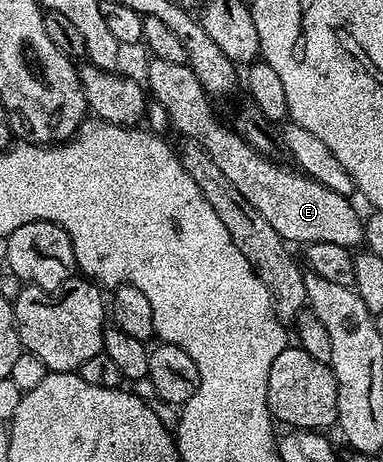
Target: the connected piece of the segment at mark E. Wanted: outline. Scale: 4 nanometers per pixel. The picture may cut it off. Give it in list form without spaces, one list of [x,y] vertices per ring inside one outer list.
[[[152,58],[150,62],[145,87],[154,102],[165,105],[167,120],[170,121],[172,128],[176,132],[179,130],[184,135],[184,140],[201,145],[205,153],[209,153],[209,157],[213,157],[213,162],[221,168],[221,173],[225,173],[225,178],[238,189],[241,197],[245,197],[245,201],[249,201],[249,205],[253,205],[253,209],[257,209],[257,213],[261,213],[261,217],[265,217],[265,221],[269,221],[269,225],[273,225],[273,229],[277,229],[279,236],[288,244],[306,245],[329,241],[329,245],[355,249],[364,242],[364,216],[359,216],[358,209],[351,204],[352,200],[348,196],[333,193],[333,189],[325,189],[325,185],[321,185],[316,179],[310,179],[294,166],[282,167],[282,162],[267,159],[261,153],[257,153],[257,149],[250,147],[228,124],[226,127],[215,116],[215,111],[211,108],[212,96],[207,94],[201,81],[197,81],[197,73],[193,73],[193,69],[186,63],[161,61],[156,58]]]

